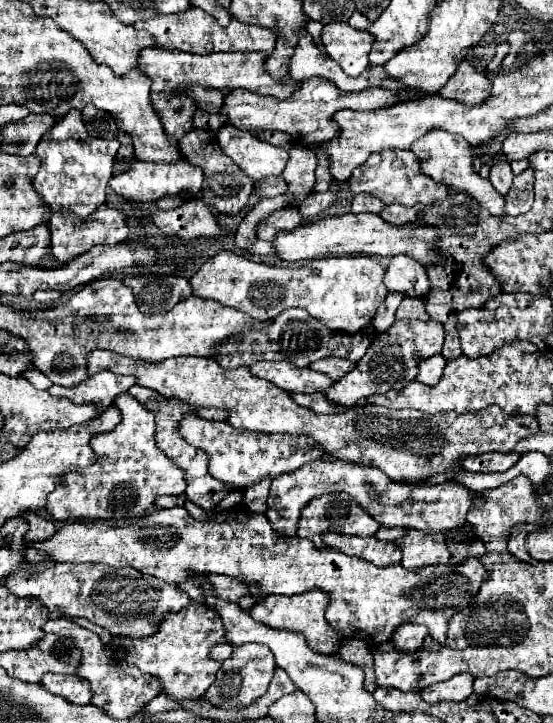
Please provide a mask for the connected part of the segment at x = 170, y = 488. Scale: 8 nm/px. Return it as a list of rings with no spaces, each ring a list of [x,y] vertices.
[[[127,392],[115,398],[115,406],[121,410],[123,422],[111,434],[97,434],[91,440],[97,462],[59,478],[55,490],[47,496],[47,512],[53,520],[107,520],[121,524],[143,516],[159,496],[185,492],[183,472],[155,444],[155,416]]]

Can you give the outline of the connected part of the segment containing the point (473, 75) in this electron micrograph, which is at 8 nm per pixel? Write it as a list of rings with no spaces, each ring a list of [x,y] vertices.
[[[461,60],[457,64],[457,72],[451,76],[451,80],[439,90],[441,98],[457,100],[469,106],[483,104],[491,94],[491,80],[483,74],[479,74],[469,60]]]

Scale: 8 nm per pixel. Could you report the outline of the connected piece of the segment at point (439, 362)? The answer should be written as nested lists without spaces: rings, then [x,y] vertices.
[[[433,354],[429,358],[423,358],[417,366],[419,366],[419,374],[417,374],[417,380],[421,384],[437,384],[441,380],[441,374],[443,374],[443,368],[445,368],[447,360],[441,356],[441,354]]]

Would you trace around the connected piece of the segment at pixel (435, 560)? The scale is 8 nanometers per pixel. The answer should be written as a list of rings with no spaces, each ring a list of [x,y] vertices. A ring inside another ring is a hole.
[[[407,530],[403,538],[395,540],[395,544],[403,550],[401,564],[405,568],[447,564],[451,558],[443,534],[423,534],[421,530]]]

